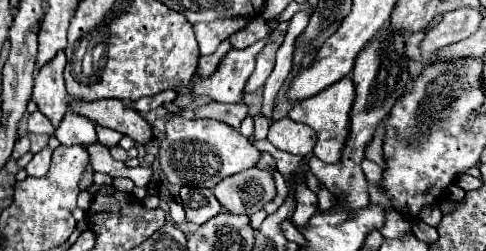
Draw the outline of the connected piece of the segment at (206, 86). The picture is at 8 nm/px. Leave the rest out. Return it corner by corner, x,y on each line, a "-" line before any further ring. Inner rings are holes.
276,18
267,21
270,33
268,37
248,47
248,49
230,49
228,55
220,61
216,73
208,79
198,79
194,91
200,95
208,95
220,103
242,103
244,85
256,67
256,55
268,43
274,29
278,26

